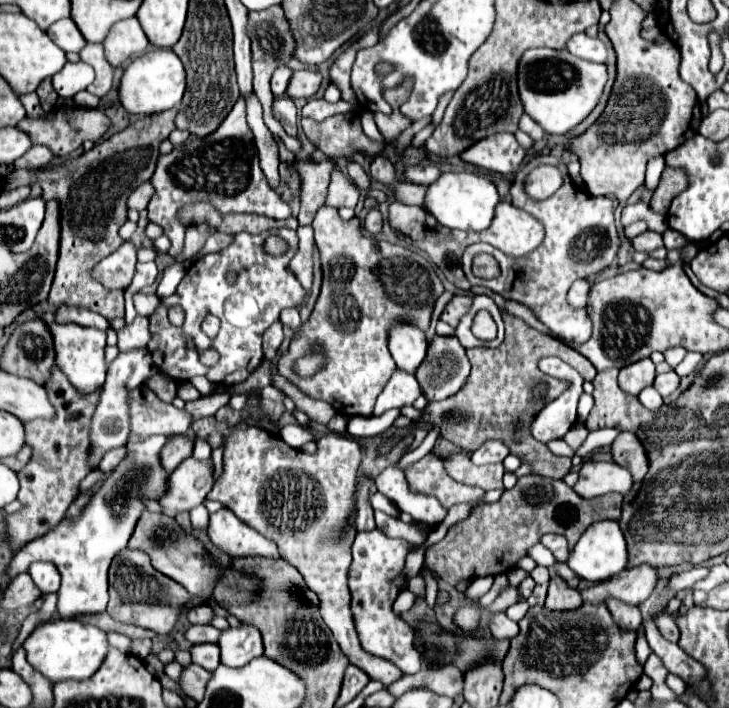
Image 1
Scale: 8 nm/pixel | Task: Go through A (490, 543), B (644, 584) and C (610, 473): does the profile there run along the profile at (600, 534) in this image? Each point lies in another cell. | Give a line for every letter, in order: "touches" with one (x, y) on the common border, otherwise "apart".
A: touches (591, 524)
B: touches (609, 577)
C: apart

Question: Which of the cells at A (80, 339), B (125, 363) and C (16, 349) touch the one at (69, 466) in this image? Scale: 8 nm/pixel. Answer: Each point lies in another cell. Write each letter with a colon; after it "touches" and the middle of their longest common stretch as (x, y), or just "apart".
A: touches (72, 382)
B: touches (89, 428)
C: touches (49, 374)

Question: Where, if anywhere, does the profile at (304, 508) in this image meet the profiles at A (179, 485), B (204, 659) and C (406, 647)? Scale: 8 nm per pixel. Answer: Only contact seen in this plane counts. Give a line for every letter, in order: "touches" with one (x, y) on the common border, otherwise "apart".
A: touches (210, 490)
B: apart
C: touches (353, 617)

